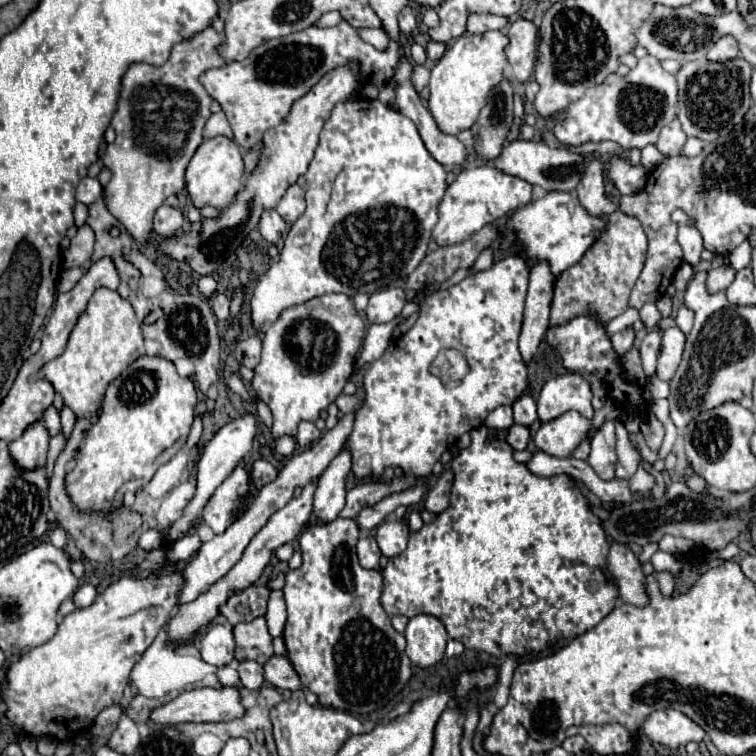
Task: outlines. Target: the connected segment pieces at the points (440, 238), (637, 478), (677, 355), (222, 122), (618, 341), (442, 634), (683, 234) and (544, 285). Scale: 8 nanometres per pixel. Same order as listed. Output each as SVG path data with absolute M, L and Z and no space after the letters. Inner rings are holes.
M480 164L476 168L462 170L456 180L448 186L440 208L438 208L438 224L434 228L432 238L440 244L456 244L466 238L470 238L474 232L478 232L482 226L496 222L498 218L506 216L512 210L518 210L532 202L532 184L528 184L522 178L510 176L494 168L492 164Z
M640 462L636 474L630 478L630 490L632 490L632 492L642 492L642 494L646 494L646 492L652 490L654 484L656 484L656 478L654 478L654 476L642 466L642 462Z
M678 326L662 332L662 350L658 354L658 370L656 370L656 376L660 380L670 380L674 376L684 352L684 340L686 336Z
M224 112L212 114L204 126L204 138L214 138L214 136L232 136L232 130L228 126Z
M626 328L626 330L618 332L610 338L610 342L612 342L612 350L622 358L622 354L626 354L634 344L634 330Z
M418 614L410 618L406 626L406 654L412 660L412 664L420 668L434 666L436 662L442 660L448 634L444 624L430 614Z
M676 210L672 214L672 218L678 222L680 230L678 230L678 242L684 250L684 260L690 264L690 266L698 266L700 264L700 254L704 250L702 246L702 236L700 232L694 228L692 220L682 212L682 210Z
M538 262L536 266L532 266L530 286L526 294L524 322L522 322L522 332L520 332L520 354L524 362L528 362L536 354L538 344L548 330L552 288L554 288L554 276L548 264Z

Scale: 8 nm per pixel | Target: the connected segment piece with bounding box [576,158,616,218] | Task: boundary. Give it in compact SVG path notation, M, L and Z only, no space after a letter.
M596 158L588 162L586 172L576 188L576 194L582 208L590 216L604 218L616 210L616 206L606 198L606 192L604 192L604 164Z

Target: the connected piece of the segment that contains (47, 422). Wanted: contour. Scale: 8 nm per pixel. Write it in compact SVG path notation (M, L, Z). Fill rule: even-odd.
M48 408L44 412L44 426L46 426L46 430L48 430L50 436L60 434L60 414L54 408Z

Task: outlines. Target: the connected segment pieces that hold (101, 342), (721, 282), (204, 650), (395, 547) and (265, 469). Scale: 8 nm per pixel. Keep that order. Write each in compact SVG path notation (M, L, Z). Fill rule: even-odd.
M100 288L94 292L88 308L78 318L68 338L66 350L48 362L38 372L38 376L54 386L54 390L64 398L64 404L76 414L76 418L94 420L100 416L108 384L116 380L140 354L144 354L144 344L134 308L118 292Z
M720 266L716 270L710 270L708 278L706 278L706 290L708 290L708 294L716 294L716 292L726 290L732 284L734 274L736 272L730 266Z
M214 624L200 640L202 660L212 666L226 666L234 658L234 636L228 624Z
M384 520L376 530L376 540L384 556L398 556L408 542L410 528L406 520Z
M256 460L254 466L252 466L252 484L256 488L262 488L266 486L268 482L272 482L274 478L278 476L276 468L268 462L268 460Z

